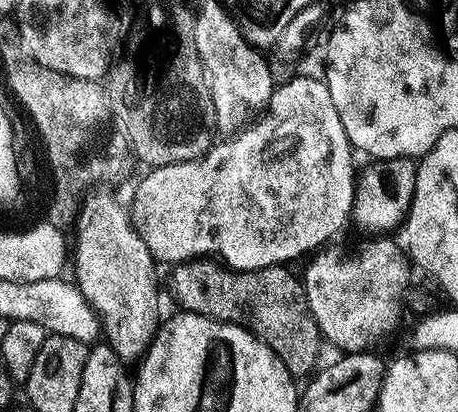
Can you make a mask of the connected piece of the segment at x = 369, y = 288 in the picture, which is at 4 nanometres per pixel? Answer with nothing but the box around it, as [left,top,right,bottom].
[302,236,413,354]

